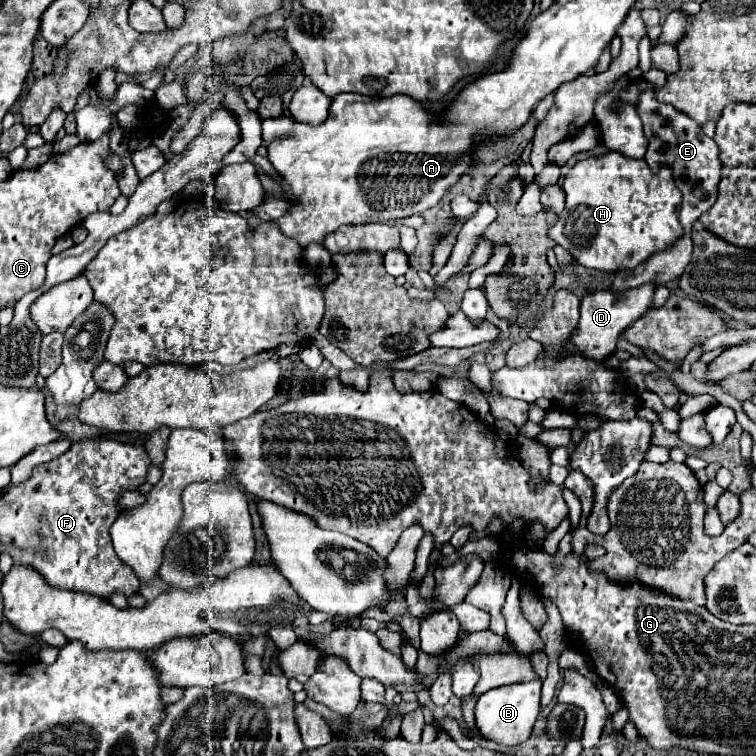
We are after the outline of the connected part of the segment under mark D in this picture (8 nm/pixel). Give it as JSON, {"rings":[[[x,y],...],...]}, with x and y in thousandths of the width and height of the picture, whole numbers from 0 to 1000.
{"rings":[[[860,374],[849,380],[839,380],[823,390],[812,390],[807,385],[788,385],[788,388],[772,390],[767,403],[767,430],[765,430],[765,438],[754,446],[754,454],[780,475],[788,475],[788,478],[802,475],[815,464],[817,443],[825,438],[825,433],[833,433],[833,427],[839,427],[860,409],[862,393],[865,393],[865,377]]]}

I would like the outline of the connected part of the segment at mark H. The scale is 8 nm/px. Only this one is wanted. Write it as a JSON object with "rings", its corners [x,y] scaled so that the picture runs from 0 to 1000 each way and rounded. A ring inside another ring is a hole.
{"rings":[[[807,200],[799,208],[765,213],[751,226],[743,250],[749,255],[749,276],[725,303],[725,311],[743,324],[765,351],[802,361],[839,356],[902,313],[897,290],[902,255],[892,245],[884,221],[862,229],[854,213]]]}

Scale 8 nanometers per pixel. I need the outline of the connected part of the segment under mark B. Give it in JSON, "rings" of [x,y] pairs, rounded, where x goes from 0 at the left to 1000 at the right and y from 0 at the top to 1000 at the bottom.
{"rings":[[[696,901],[696,903],[680,903],[680,906],[664,906],[659,911],[648,911],[632,922],[627,951],[630,964],[635,975],[653,980],[667,988],[683,988],[693,983],[706,962],[706,954],[714,943],[714,909],[717,901]]]}

